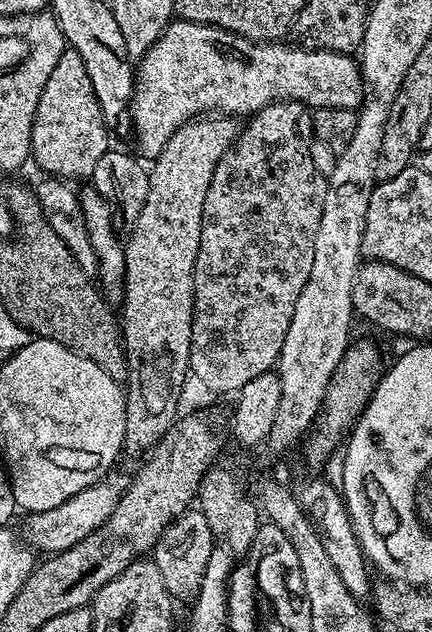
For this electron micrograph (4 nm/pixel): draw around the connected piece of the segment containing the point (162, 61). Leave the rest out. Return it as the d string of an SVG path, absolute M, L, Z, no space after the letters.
M173 19L162 31L159 39L153 43L148 52L139 58L134 69L134 84L132 87L132 104L130 106L130 125L136 128L136 141L140 144L142 152L148 159L156 158L166 147L166 143L187 121L191 121L201 115L208 115L215 111L220 115L251 115L262 107L274 104L275 101L297 101L307 105L309 109L321 109L322 107L342 107L343 109L359 110L365 100L365 85L357 58L347 53L333 53L331 49L305 49L295 43L273 43L270 41L251 41L242 35L232 33L229 29L220 29L217 25L203 25L197 21L181 21Z

